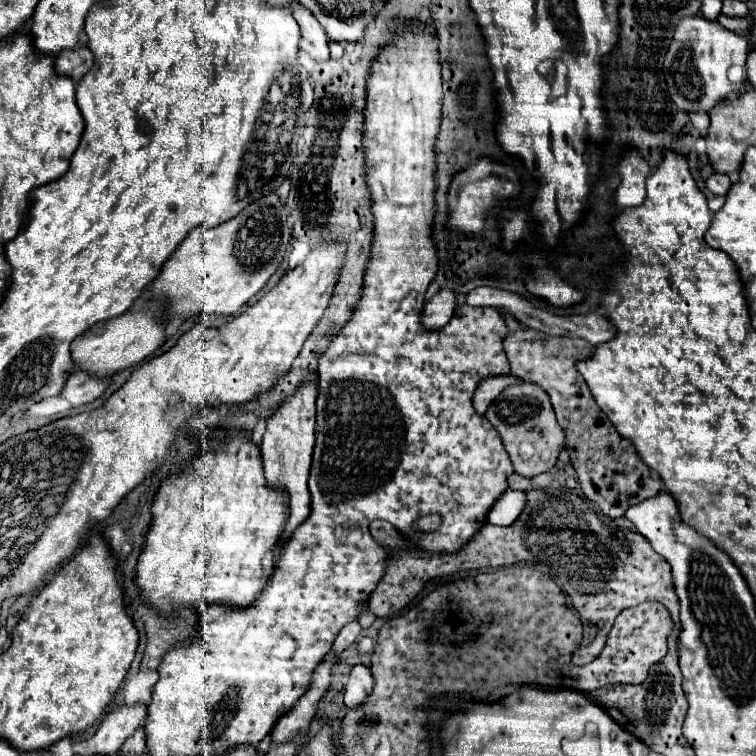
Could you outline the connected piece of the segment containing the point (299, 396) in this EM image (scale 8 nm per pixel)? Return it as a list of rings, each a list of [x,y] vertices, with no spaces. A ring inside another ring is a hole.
[[[313,383],[301,385],[285,403],[281,403],[279,411],[267,421],[267,431],[261,445],[263,465],[265,465],[265,479],[269,487],[281,489],[289,495],[289,519],[285,523],[285,533],[279,541],[279,549],[283,549],[285,541],[293,535],[293,531],[311,515],[311,495],[307,487],[309,469],[311,469],[311,455],[315,445],[315,399],[317,387]]]

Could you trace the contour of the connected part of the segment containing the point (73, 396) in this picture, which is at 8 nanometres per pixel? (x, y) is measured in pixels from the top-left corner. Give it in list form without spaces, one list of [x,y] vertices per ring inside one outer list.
[[[75,371],[69,375],[69,379],[61,391],[61,397],[67,399],[71,403],[71,407],[87,405],[105,391],[107,381],[109,379],[93,379],[91,375],[87,375],[83,371]]]

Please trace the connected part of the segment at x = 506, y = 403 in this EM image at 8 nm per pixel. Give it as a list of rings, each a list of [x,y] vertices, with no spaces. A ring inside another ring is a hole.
[[[533,383],[513,385],[507,387],[487,409],[485,417],[499,433],[511,463],[515,467],[515,473],[523,477],[535,477],[539,473],[551,471],[557,465],[557,457],[561,449],[565,447],[565,431],[559,427],[553,407],[549,403],[549,395]]]

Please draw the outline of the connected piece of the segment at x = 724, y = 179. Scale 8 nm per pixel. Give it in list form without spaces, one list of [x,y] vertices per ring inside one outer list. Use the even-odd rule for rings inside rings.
[[[713,173],[713,175],[707,179],[707,189],[709,189],[711,193],[715,193],[715,195],[727,195],[727,191],[729,191],[731,185],[733,185],[733,183],[731,183],[729,175],[725,175],[725,173]]]

